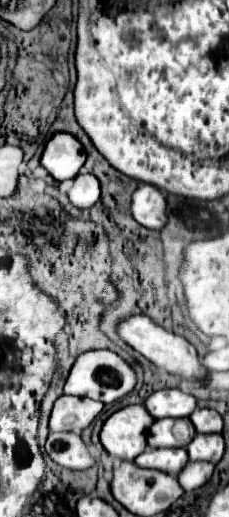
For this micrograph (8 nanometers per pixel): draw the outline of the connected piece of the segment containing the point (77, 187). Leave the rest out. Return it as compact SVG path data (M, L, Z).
M88 172L78 174L72 188L68 190L68 200L80 210L90 210L100 200L100 182L96 176Z

